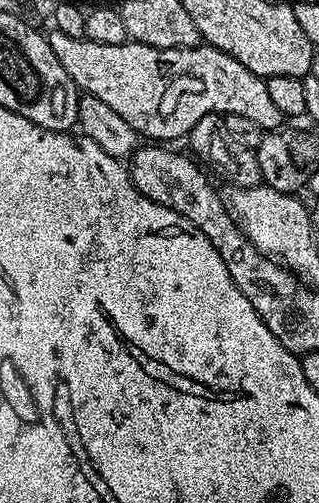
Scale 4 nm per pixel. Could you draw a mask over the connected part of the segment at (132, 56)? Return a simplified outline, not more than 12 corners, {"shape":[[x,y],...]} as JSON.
{"shape":[[47,34],[77,89],[141,138],[211,113],[281,128],[265,78],[201,43]]}

